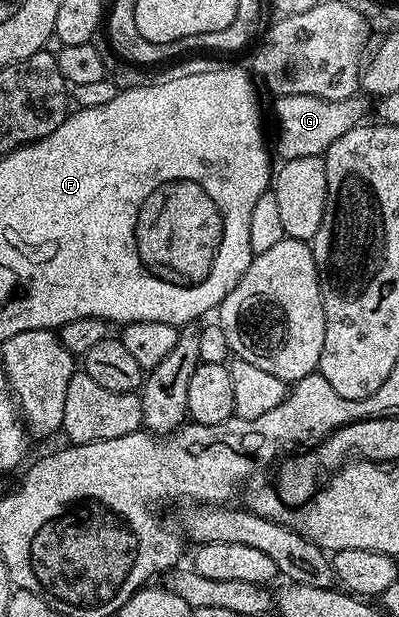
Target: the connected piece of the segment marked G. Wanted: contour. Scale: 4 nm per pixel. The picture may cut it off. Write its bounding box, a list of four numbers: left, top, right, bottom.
[272,95,372,161]

